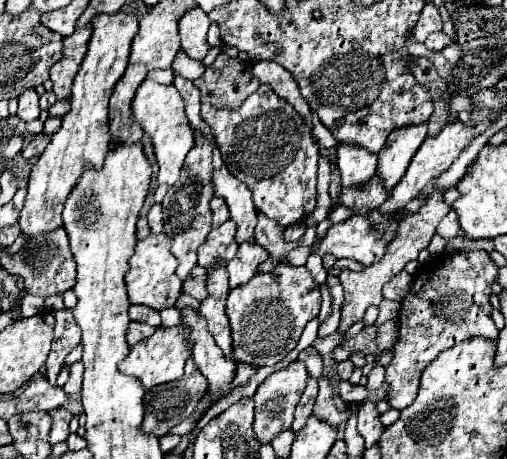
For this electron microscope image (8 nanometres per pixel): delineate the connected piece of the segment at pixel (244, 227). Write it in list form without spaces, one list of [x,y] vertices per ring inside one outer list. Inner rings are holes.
[[[214,148],[214,188],[216,196],[222,196],[228,202],[230,218],[238,226],[236,242],[254,242],[256,210],[252,202],[252,192],[246,184],[242,184],[224,168],[224,160],[220,158],[218,148]]]

